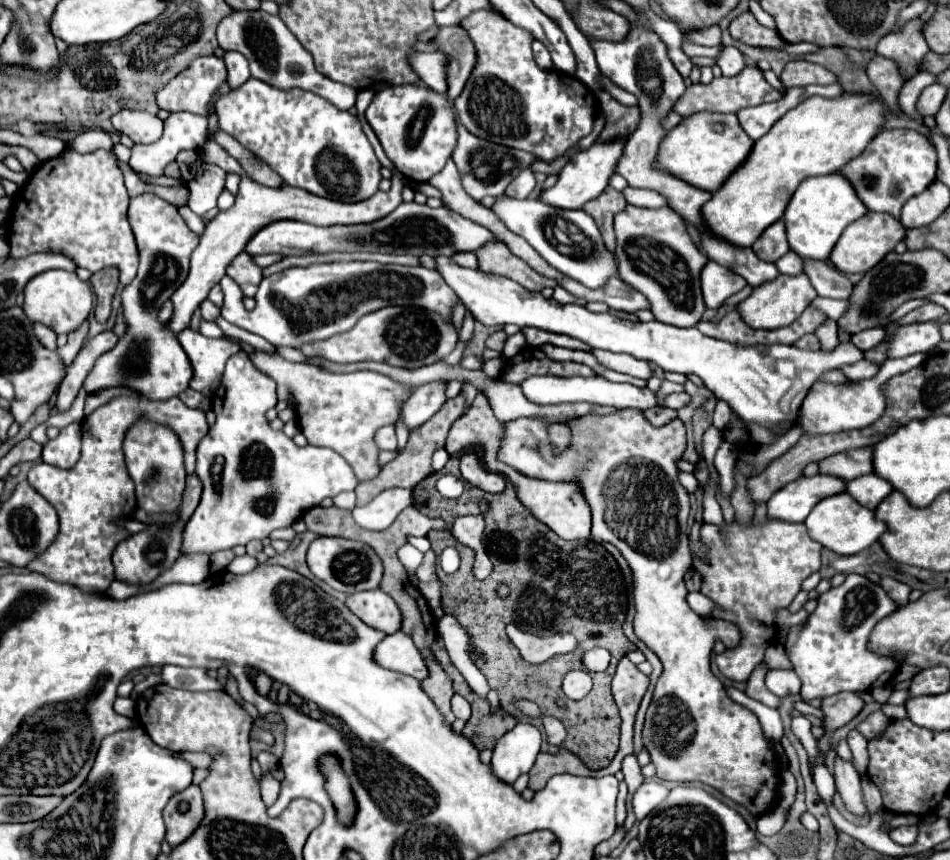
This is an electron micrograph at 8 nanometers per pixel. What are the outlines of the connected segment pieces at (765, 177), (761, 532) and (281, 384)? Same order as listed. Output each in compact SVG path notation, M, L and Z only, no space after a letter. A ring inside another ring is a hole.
M845 92L841 98L815 96L815 98L803 100L803 104L789 110L765 136L761 136L753 144L751 154L745 158L745 162L723 182L719 190L713 192L711 200L701 208L705 228L709 230L711 236L721 238L733 246L739 246L739 248L751 246L767 226L771 226L783 216L787 202L791 200L793 192L805 178L837 172L839 166L843 166L855 154L861 154L865 150L867 142L883 128L883 124L885 124L885 118L883 118L881 104L867 94Z
M765 520L765 524L753 522L747 528L731 524L723 530L703 524L701 538L711 548L707 562L693 560L693 568L703 576L701 592L719 606L713 616L735 622L743 630L743 642L719 654L717 666L725 678L747 682L753 668L763 660L767 646L775 640L777 628L773 626L773 612L787 608L801 590L801 582L819 570L821 546L809 538L805 524L771 520Z
M253 352L251 360L255 362L255 366L259 366L259 370L269 374L277 382L279 400L287 402L289 394L295 396L297 420L309 444L327 446L341 454L351 464L359 480L369 480L379 474L379 450L373 442L375 430L393 424L399 418L401 406L415 392L415 386L407 386L403 382L397 382L385 374L371 370L331 374L319 370L317 366L287 362L277 354L271 356L265 352Z

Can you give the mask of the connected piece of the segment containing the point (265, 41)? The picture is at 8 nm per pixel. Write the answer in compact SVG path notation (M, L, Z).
M233 10L229 16L225 16L219 22L217 40L223 50L237 50L249 60L253 78L259 78L283 90L303 88L331 100L340 110L350 110L354 106L353 88L341 86L340 89L338 84L323 74L319 74L313 66L313 56L303 48L303 44L283 24L279 16L267 14L263 10Z

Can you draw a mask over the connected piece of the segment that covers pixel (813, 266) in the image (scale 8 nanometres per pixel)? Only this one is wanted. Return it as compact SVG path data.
M805 260L805 274L809 276L817 294L823 298L847 300L851 294L853 284L849 282L849 278L827 262L807 262Z

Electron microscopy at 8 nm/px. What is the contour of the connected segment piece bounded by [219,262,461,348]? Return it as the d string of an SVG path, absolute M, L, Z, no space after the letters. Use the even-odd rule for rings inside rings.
M333 262L313 264L307 268L287 268L261 280L255 296L255 308L245 310L241 292L229 278L221 278L221 288L227 296L223 300L221 316L253 334L263 336L273 346L299 348L303 342L327 340L335 334L351 330L357 320L383 306L417 306L437 312L445 322L451 322L453 308L461 304L459 296L439 278L435 270L423 266L395 266L379 262Z

